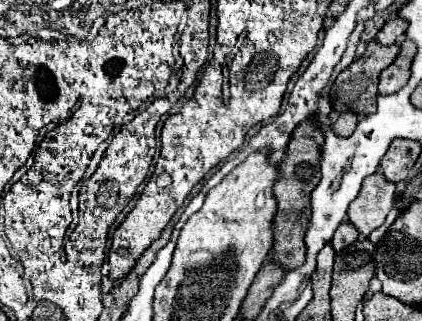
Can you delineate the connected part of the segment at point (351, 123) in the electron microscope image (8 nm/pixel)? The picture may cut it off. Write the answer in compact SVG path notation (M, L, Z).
M331 112L329 120L331 120L331 130L343 138L349 136L357 126L357 114L351 114L351 112L341 112L341 114Z

